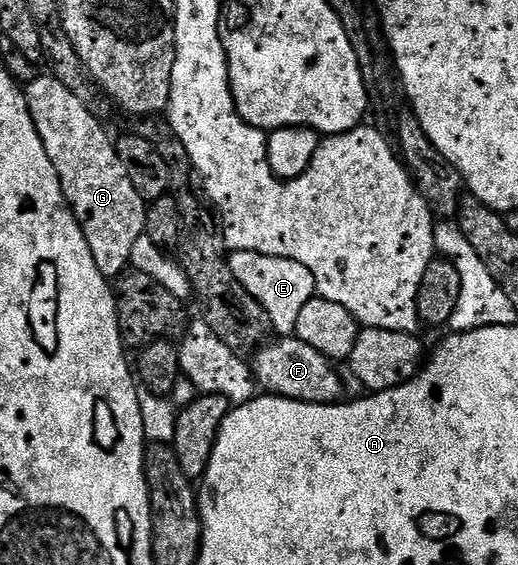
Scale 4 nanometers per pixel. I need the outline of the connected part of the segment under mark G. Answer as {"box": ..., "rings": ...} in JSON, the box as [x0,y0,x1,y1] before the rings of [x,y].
{"box":[25,76,148,280],"rings":[[[40,76],[32,82],[26,83],[25,97],[29,116],[41,136],[41,144],[53,164],[53,168],[59,177],[59,183],[63,189],[63,195],[67,198],[67,205],[75,214],[79,222],[81,232],[89,244],[89,252],[93,252],[93,260],[104,278],[114,280],[128,269],[131,261],[131,249],[133,244],[144,237],[147,229],[148,203],[133,188],[133,180],[129,180],[129,172],[125,172],[125,164],[115,151],[113,138],[103,131],[103,126],[94,118],[92,107],[89,107],[77,97],[61,80],[53,76]]]}

